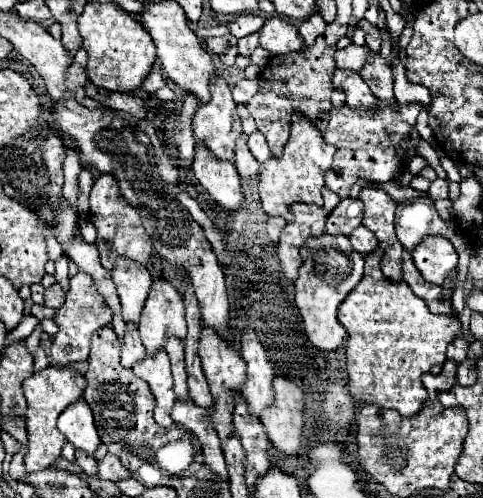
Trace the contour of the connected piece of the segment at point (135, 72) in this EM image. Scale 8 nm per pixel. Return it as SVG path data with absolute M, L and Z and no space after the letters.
M88 2L78 18L78 30L84 40L84 50L88 52L86 74L96 86L110 92L130 92L138 88L152 70L156 50L150 34L114 4Z

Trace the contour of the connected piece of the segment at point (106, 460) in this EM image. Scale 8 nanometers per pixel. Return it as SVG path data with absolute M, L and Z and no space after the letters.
M106 454L102 460L98 460L98 476L104 480L118 482L118 480L128 478L130 474L128 474L128 470L124 470L124 466L120 464L120 460L114 454Z

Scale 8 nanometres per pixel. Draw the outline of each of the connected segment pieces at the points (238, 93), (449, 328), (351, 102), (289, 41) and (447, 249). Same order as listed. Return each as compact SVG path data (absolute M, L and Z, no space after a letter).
M240 80L234 88L232 88L232 94L234 94L234 102L236 104L246 104L254 94L258 92L258 80Z
M380 248L366 256L364 278L358 282L352 294L348 294L344 302L338 306L338 322L344 326L344 330L348 330L346 372L350 378L350 394L358 402L370 402L382 408L392 408L398 410L402 416L414 416L428 398L428 392L422 386L422 374L440 374L446 360L446 346L462 330L462 326L454 316L432 314L424 300L414 296L404 280L390 282L388 278L384 278L380 270L380 258Z
M336 70L334 72L334 86L342 88L346 94L346 104L350 108L364 108L364 110L376 110L380 106L380 100L370 92L366 82L360 78L354 70Z
M270 18L260 30L260 46L270 50L272 56L282 56L288 52L300 52L304 40L298 32L298 26L284 18Z
M432 236L424 238L414 250L412 258L424 280L432 284L442 284L446 274L456 268L458 254L452 246L452 242L444 236Z

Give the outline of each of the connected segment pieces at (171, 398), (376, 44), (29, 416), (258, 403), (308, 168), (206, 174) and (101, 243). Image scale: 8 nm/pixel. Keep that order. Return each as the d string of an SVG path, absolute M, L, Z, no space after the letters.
M160 348L154 356L144 356L134 368L134 374L148 382L154 398L156 398L156 410L154 420L168 428L172 426L172 406L176 402L176 394L172 390L172 374L170 374L170 362L164 348Z
M360 20L358 26L362 26L362 30L366 32L366 46L372 50L372 52L380 52L380 32L376 26L372 26L370 22L366 20Z
M48 366L44 370L34 372L24 384L24 396L28 400L28 410L26 410L26 432L28 432L28 450L24 456L24 464L28 472L44 470L50 464L54 464L56 458L60 458L62 444L66 442L64 434L56 428L56 418L58 414L76 402L82 392L84 392L84 376L70 366Z
M252 328L244 330L242 340L240 340L240 354L246 360L246 382L240 390L240 394L248 402L248 410L252 414L260 416L264 408L272 404L272 378L274 378L274 368L268 362L268 356Z
M292 114L290 124L290 138L284 146L284 152L280 158L272 156L260 166L258 174L258 188L260 188L260 200L262 208L268 216L282 216L286 222L290 222L290 204L294 202L306 202L306 204L318 204L322 202L320 188L324 186L324 174L332 166L334 158L334 146L326 144L316 124L304 116L304 114Z
M202 142L196 144L192 172L198 182L208 190L214 202L218 202L224 210L238 210L242 202L240 176L232 162L216 158Z
M102 174L94 182L94 188L92 188L92 194L90 194L90 220L98 230L96 246L100 250L100 260L102 260L102 266L106 270L112 270L116 258L120 258L120 256L132 258L140 264L148 262L148 258L152 254L152 242L148 238L148 234L144 232L138 210L132 208L126 202L126 198L120 194L118 182L112 174Z

